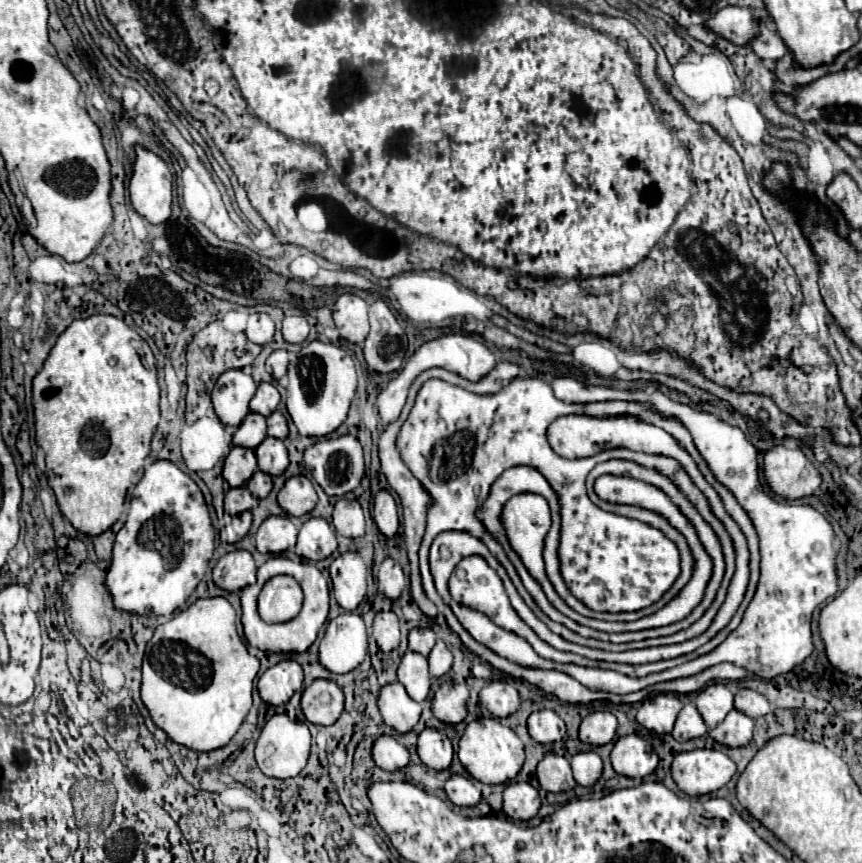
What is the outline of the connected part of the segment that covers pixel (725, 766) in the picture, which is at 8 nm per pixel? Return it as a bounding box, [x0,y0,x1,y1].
[672,749,736,795]

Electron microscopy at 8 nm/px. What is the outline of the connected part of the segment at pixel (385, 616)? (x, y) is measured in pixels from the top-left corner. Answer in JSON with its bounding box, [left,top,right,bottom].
[372,611,400,653]

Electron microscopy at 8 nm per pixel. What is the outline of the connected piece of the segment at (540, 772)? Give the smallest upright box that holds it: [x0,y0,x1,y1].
[536,753,576,793]

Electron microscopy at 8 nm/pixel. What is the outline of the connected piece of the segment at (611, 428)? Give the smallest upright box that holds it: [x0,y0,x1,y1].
[546,415,730,519]

